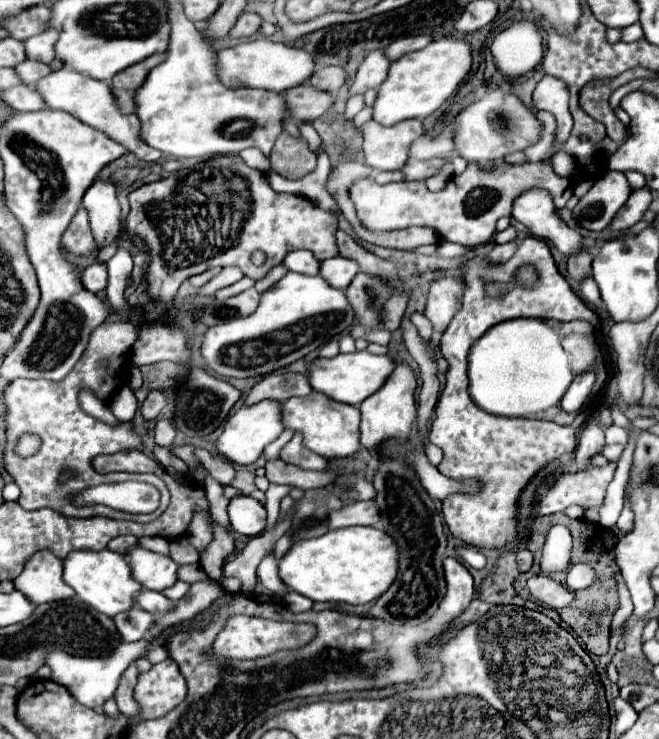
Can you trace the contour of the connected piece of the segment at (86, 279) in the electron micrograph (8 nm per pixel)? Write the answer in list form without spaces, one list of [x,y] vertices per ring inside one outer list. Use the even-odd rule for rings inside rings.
[[[91,264],[89,268],[83,270],[83,286],[87,286],[87,290],[91,292],[99,292],[107,286],[108,272],[105,264]]]

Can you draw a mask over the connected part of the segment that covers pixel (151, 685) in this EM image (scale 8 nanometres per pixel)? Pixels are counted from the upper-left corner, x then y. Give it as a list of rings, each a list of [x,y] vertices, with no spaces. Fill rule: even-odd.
[[[171,658],[153,664],[151,670],[139,674],[139,684],[135,686],[135,700],[141,704],[143,720],[171,712],[185,700],[185,694],[185,678]]]

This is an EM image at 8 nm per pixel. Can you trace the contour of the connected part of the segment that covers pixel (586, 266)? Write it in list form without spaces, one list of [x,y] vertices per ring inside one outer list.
[[[583,250],[583,254],[573,254],[567,262],[569,276],[575,280],[585,280],[591,274],[591,260],[593,260],[593,250]]]

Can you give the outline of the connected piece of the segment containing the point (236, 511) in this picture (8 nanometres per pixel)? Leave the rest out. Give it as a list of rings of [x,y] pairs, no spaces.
[[[235,496],[231,498],[229,506],[229,522],[237,534],[243,536],[259,536],[267,526],[267,510],[261,502],[251,496]]]

